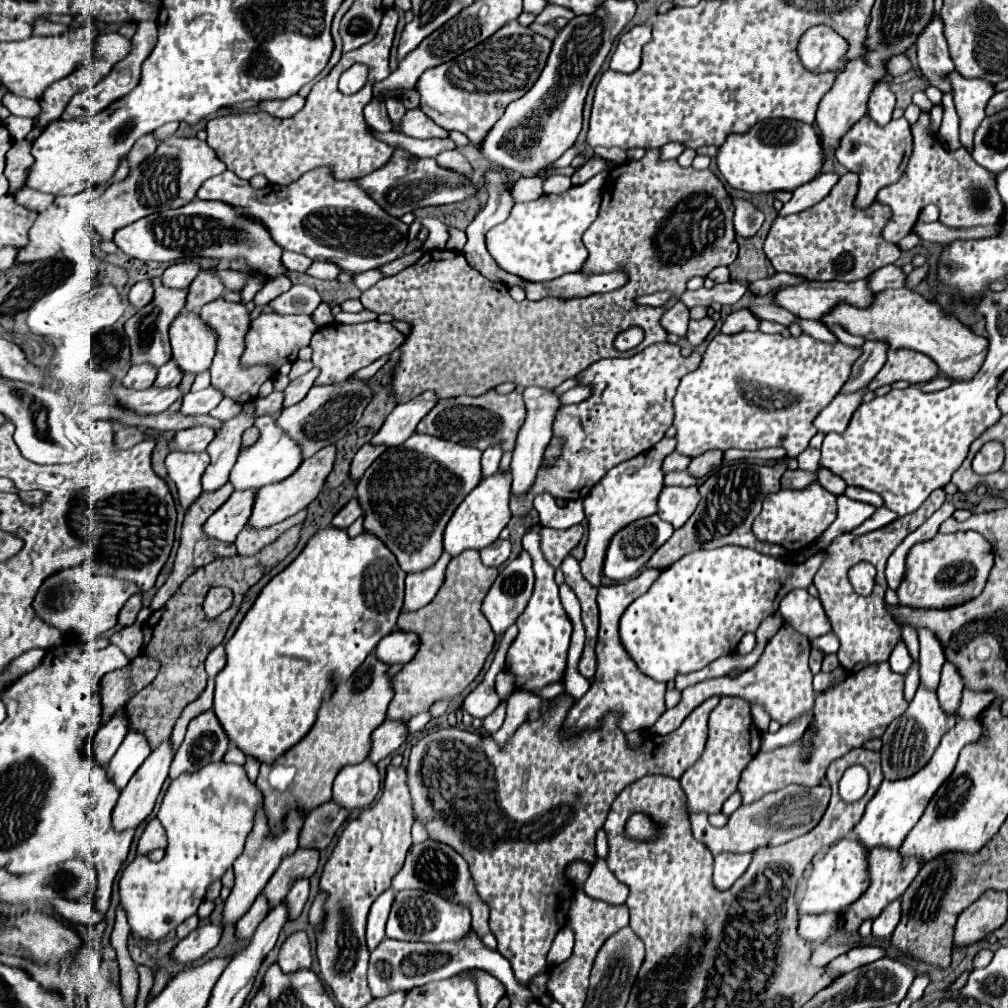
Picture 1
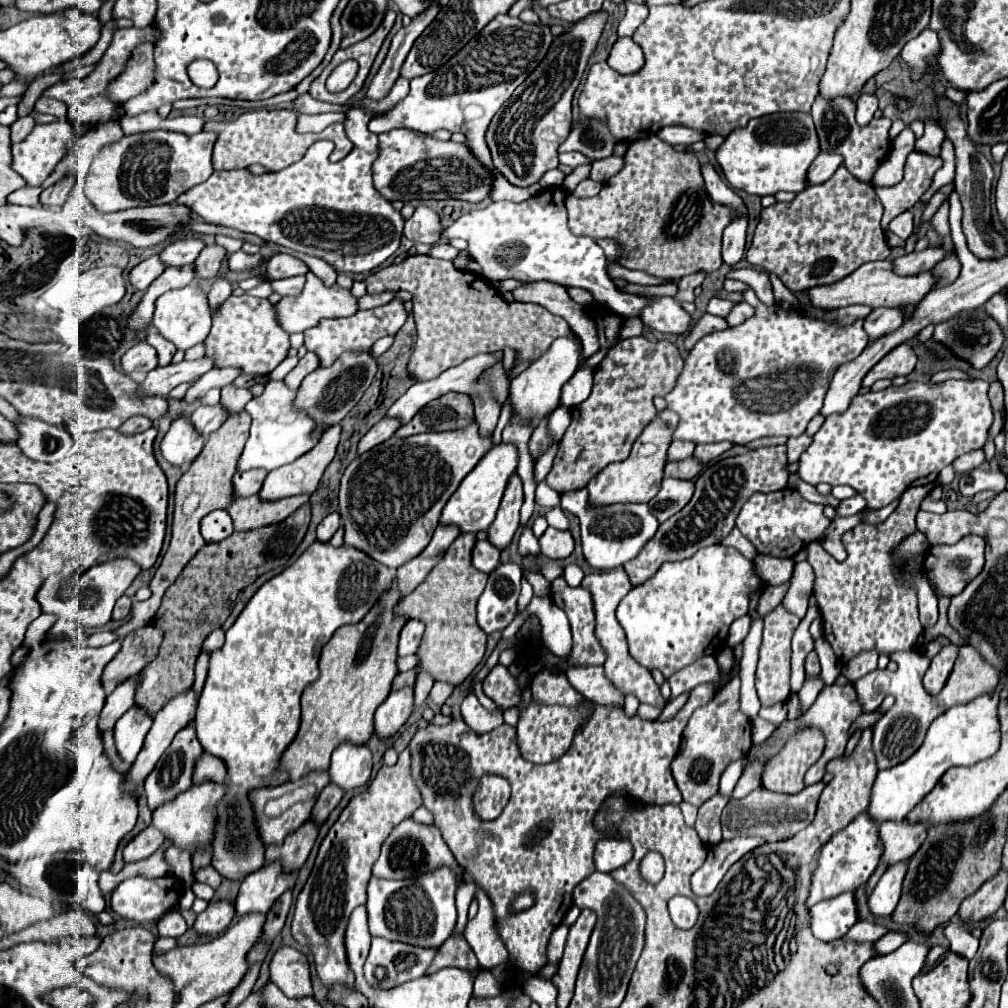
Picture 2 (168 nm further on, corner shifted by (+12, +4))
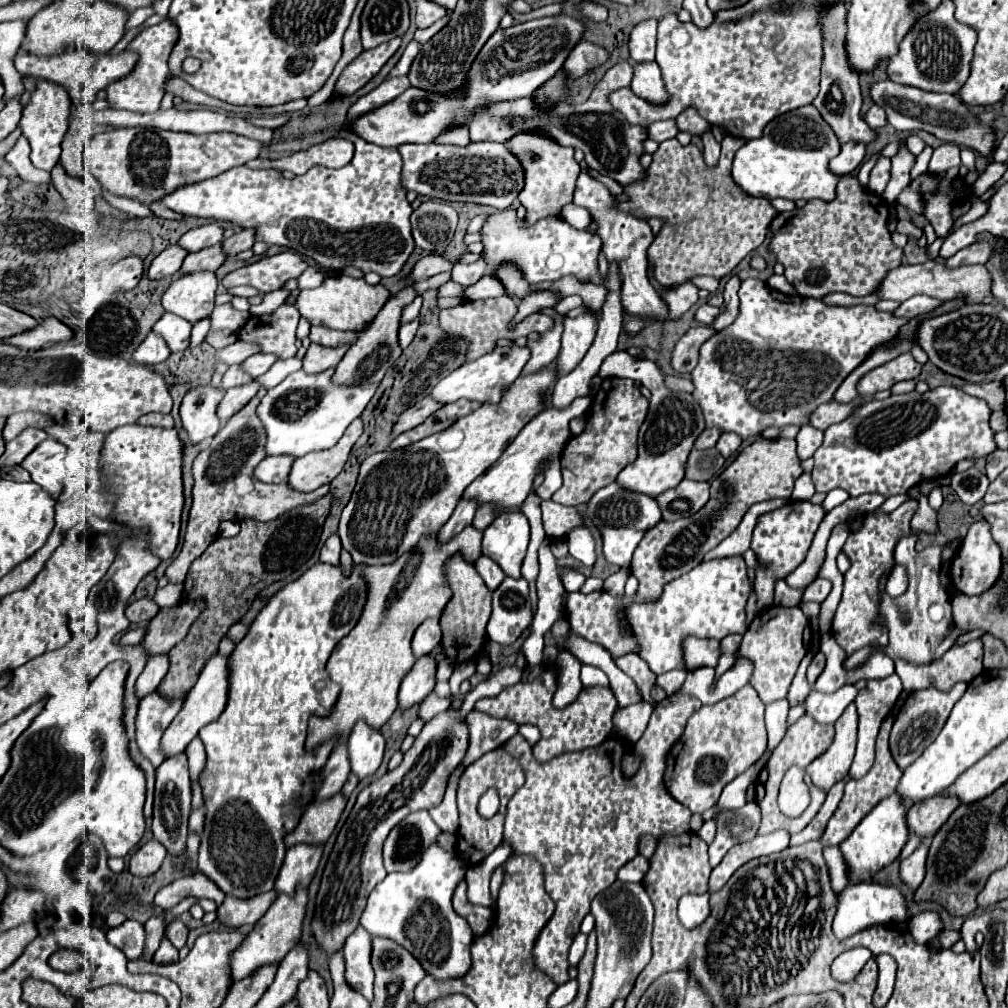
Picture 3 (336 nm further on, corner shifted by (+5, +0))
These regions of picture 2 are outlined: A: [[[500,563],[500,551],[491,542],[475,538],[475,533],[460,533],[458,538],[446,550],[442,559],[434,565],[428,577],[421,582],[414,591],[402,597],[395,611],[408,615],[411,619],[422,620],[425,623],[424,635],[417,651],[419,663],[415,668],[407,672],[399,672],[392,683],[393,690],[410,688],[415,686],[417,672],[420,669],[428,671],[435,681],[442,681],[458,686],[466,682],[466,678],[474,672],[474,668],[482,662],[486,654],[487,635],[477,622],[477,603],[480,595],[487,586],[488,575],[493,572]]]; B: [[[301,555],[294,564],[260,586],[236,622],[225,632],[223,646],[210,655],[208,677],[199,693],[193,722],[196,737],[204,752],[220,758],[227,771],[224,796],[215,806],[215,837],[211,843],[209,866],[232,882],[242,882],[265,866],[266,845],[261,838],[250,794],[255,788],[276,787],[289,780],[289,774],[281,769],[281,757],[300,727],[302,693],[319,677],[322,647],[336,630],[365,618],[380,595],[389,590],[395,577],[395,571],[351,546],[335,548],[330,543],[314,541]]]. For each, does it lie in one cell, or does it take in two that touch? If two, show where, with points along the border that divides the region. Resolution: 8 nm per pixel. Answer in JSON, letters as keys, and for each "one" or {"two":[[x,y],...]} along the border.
{"A":{"two":[[477,541],[471,549],[470,561],[477,569],[487,575]]},"B":"one"}

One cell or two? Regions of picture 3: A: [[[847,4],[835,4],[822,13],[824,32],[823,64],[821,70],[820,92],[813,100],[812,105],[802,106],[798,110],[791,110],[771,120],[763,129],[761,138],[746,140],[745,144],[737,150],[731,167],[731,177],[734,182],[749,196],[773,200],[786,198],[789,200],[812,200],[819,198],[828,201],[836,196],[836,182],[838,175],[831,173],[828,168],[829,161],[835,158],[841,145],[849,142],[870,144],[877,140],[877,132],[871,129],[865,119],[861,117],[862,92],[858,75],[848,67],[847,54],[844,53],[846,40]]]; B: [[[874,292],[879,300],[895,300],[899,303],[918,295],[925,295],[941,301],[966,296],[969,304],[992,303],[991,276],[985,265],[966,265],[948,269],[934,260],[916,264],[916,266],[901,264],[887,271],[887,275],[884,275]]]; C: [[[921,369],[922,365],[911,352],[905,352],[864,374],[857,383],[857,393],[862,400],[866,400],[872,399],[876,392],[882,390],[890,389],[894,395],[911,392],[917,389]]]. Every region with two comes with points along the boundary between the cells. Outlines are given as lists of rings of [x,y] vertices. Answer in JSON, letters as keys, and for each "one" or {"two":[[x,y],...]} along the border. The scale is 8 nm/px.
{"A":{"two":[[812,104],[822,119],[832,129],[840,145]]},"B":"one","C":{"two":[[917,379],[899,380],[890,389]]}}

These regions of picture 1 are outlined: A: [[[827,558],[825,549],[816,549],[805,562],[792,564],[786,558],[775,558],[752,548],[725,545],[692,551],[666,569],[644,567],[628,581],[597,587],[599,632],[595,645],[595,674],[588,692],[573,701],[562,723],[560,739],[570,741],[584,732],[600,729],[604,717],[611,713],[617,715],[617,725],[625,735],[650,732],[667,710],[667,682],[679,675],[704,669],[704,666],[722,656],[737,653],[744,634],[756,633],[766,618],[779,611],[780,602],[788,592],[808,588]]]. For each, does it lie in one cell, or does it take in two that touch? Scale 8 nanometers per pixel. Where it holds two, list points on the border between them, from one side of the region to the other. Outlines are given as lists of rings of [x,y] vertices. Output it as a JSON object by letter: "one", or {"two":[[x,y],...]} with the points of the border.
{"A":{"two":[[663,569],[649,588],[621,614],[618,635],[633,663],[644,674],[665,683]]}}

